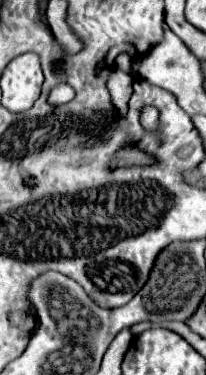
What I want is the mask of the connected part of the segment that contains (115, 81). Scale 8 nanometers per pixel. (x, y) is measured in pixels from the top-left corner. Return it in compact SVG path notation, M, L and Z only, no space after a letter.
M116 69L108 79L108 89L110 89L110 95L112 95L112 101L114 101L116 109L120 113L126 113L128 99L132 97L132 81L130 81L130 77Z

